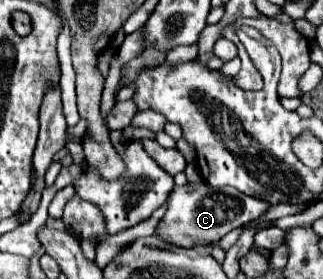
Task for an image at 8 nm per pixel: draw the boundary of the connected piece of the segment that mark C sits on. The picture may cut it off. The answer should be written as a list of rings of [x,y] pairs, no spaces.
[[[196,181],[184,187],[174,187],[174,191],[168,197],[168,211],[158,223],[156,231],[162,241],[176,247],[184,247],[184,249],[210,247],[218,243],[232,229],[238,229],[248,221],[254,221],[260,215],[264,215],[268,207],[270,205],[266,205],[266,201],[250,199],[248,195],[242,195],[234,187],[216,187],[214,191],[214,187],[210,187],[208,183]]]

